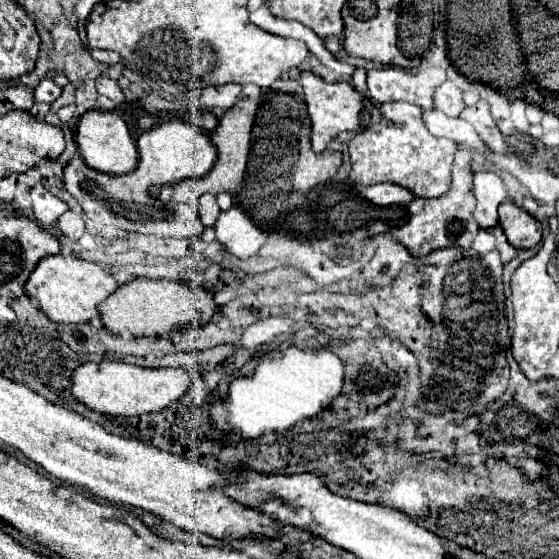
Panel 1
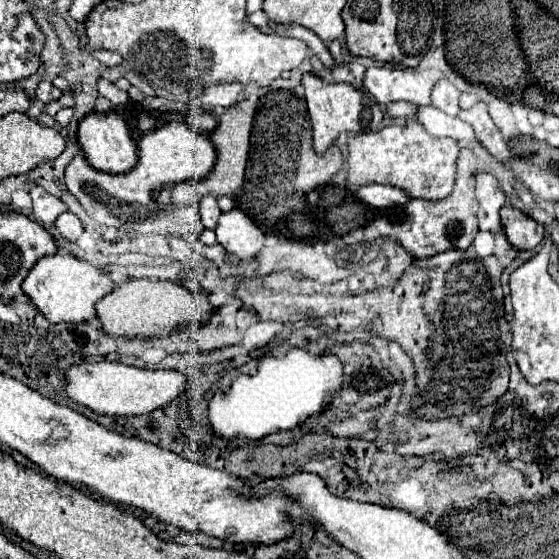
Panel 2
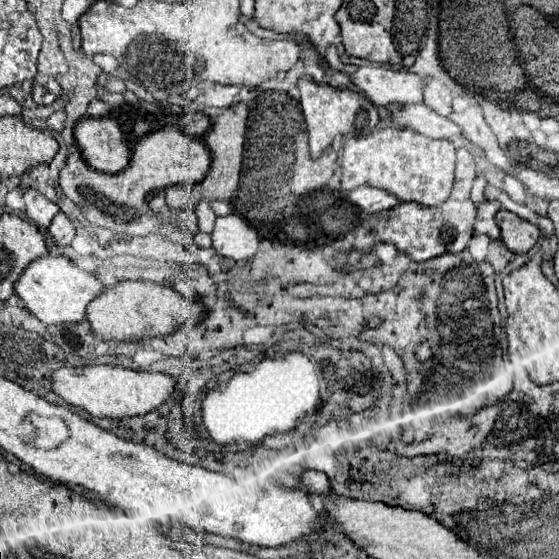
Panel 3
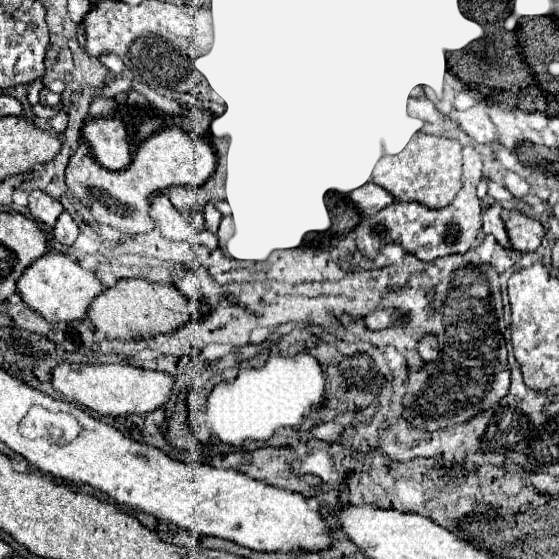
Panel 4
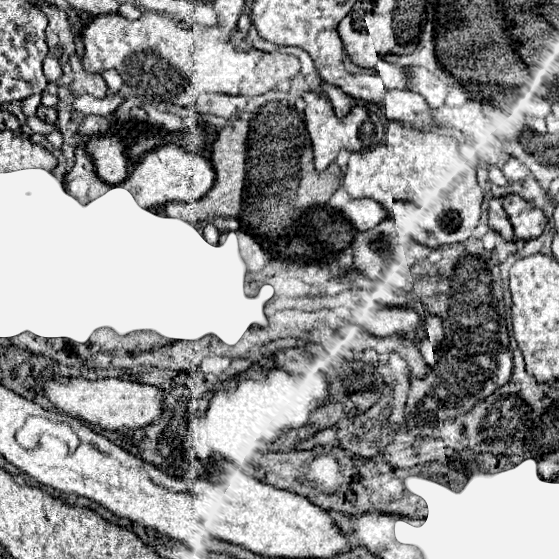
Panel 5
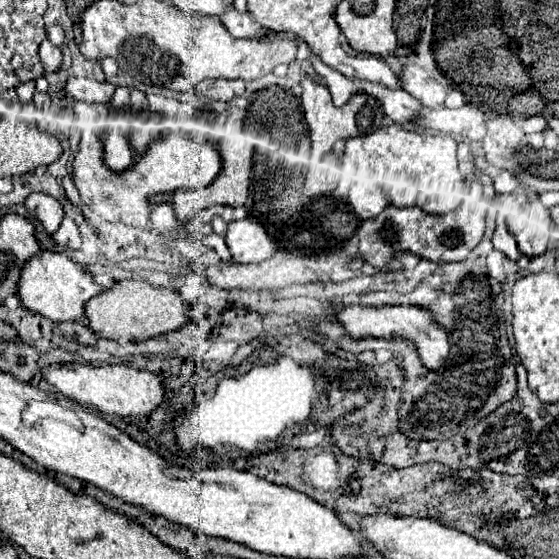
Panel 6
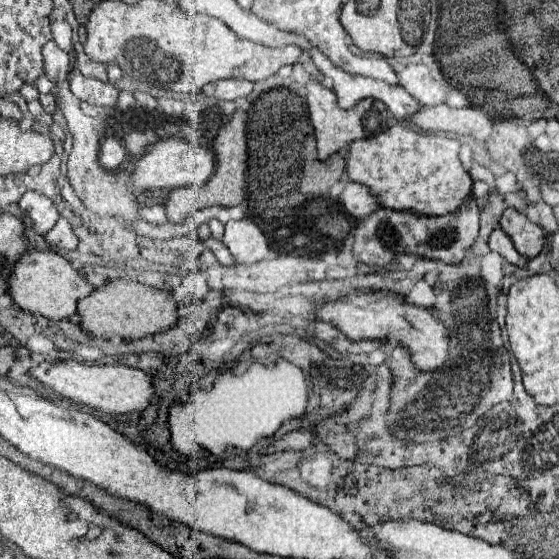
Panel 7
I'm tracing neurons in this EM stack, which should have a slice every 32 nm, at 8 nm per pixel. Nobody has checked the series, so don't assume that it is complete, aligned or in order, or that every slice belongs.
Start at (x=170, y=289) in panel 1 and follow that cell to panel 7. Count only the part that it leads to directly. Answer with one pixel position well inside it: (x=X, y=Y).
(x=124, y=309)

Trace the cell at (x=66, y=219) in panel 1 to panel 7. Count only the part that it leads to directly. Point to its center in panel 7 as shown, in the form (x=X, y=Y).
(x=61, y=236)

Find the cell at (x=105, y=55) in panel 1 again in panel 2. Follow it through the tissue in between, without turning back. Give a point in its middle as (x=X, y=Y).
(x=111, y=59)

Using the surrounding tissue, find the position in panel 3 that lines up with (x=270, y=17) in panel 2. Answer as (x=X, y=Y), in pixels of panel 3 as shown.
(x=265, y=19)

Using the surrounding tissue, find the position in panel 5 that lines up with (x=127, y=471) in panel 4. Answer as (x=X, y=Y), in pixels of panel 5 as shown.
(x=125, y=485)

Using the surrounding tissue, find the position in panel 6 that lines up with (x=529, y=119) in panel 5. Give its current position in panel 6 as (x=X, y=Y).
(x=524, y=133)

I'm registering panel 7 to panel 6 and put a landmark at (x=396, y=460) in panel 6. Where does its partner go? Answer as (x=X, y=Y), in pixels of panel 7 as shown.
(x=391, y=459)

